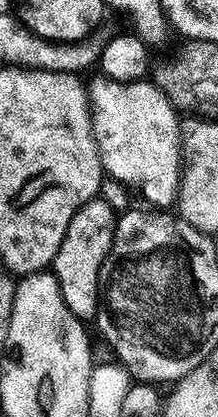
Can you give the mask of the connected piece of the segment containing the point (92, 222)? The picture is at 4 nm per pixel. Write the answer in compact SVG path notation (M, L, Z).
M102 198L85 202L77 214L73 214L73 222L69 222L69 230L65 230L65 238L61 238L61 250L57 250L53 271L59 279L61 298L65 298L65 306L73 310L76 318L84 322L94 321L101 307L101 284L99 275L104 275L107 255L111 252L115 237L116 209L109 206Z

